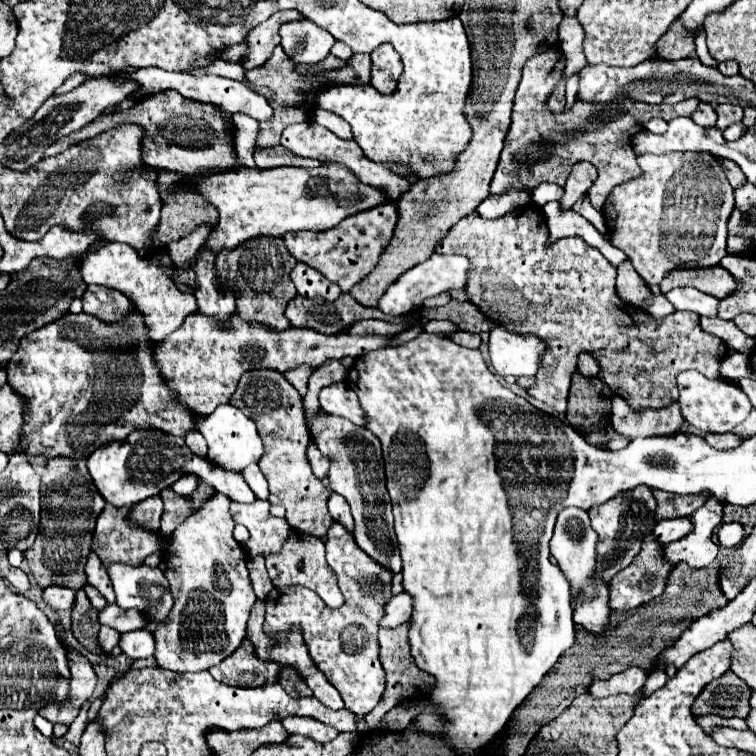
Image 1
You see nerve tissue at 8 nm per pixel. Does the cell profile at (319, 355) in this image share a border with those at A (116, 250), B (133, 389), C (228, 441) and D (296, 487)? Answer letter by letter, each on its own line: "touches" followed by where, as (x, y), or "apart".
A: touches (176, 328)
B: touches (167, 384)
C: touches (215, 409)
D: touches (252, 370)

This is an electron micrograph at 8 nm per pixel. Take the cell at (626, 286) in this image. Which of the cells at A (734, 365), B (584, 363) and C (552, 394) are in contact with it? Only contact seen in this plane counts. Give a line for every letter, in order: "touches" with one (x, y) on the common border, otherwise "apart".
A: apart
B: apart
C: touches (618, 294)

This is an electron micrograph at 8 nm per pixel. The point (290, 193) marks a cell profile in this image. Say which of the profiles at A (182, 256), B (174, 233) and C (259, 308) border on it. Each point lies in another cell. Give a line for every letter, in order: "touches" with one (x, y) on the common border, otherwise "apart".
A: touches (208, 236)
B: touches (210, 203)
C: touches (249, 239)

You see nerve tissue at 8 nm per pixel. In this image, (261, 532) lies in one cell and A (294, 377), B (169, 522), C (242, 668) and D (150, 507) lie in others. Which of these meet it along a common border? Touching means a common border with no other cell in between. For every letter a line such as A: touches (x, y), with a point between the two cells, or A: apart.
A: apart
B: apart
C: apart
D: apart

